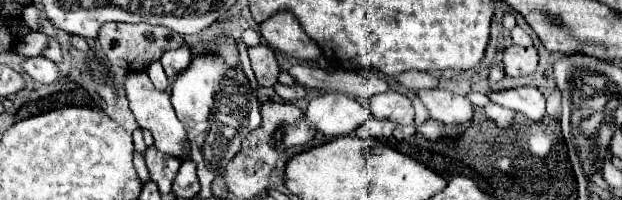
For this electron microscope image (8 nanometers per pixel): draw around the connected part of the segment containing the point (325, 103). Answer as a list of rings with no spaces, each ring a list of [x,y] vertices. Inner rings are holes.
[[[324,93],[310,101],[306,119],[326,137],[350,135],[356,131],[356,105],[360,105],[356,99],[342,93]]]

